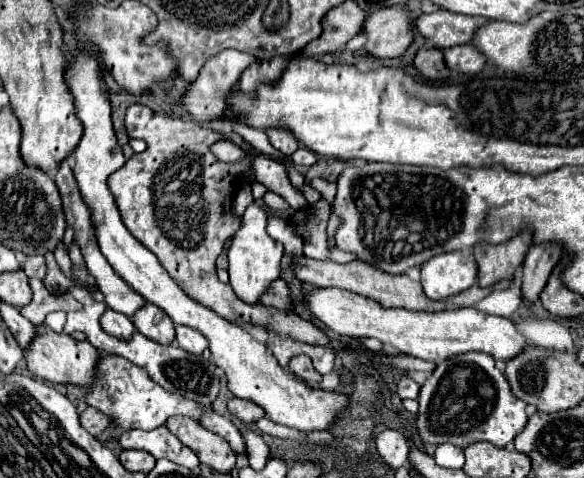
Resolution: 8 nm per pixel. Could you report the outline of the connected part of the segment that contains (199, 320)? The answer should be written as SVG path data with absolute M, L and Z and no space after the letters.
M74 57L72 67L66 71L66 83L76 99L76 115L84 125L82 141L74 151L74 177L78 181L80 193L90 207L92 221L98 225L98 245L102 255L108 259L112 269L132 287L136 289L148 303L164 309L176 325L188 325L198 329L210 341L210 351L214 363L226 371L228 389L242 399L250 399L266 411L266 417L274 423L282 423L286 427L298 431L314 431L314 429L328 429L334 423L334 417L348 407L348 397L332 391L310 389L306 383L298 381L290 371L284 371L274 355L268 351L266 345L258 343L246 329L240 325L220 317L212 309L200 305L192 297L184 293L184 289L166 273L160 261L150 253L138 239L130 235L124 227L120 213L116 209L114 197L108 189L108 177L124 165L122 147L116 141L112 121L110 121L110 101L108 101L108 87L102 77L100 61L96 57Z

